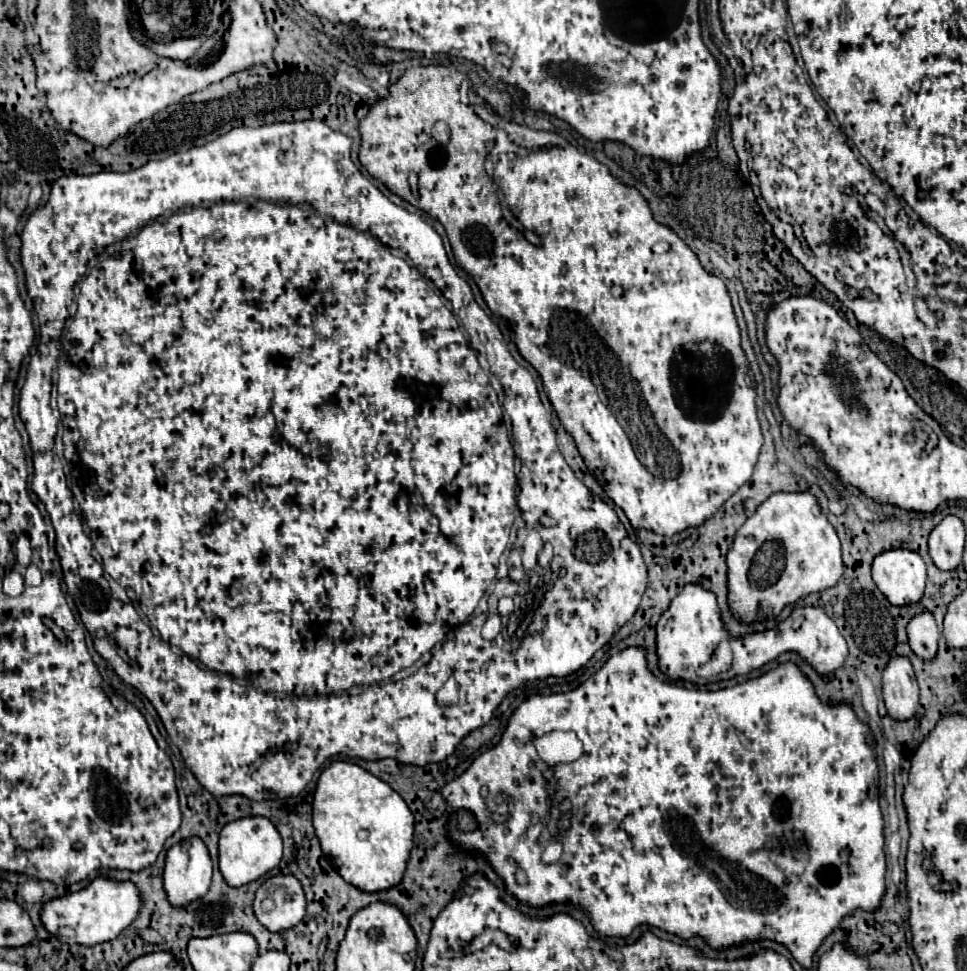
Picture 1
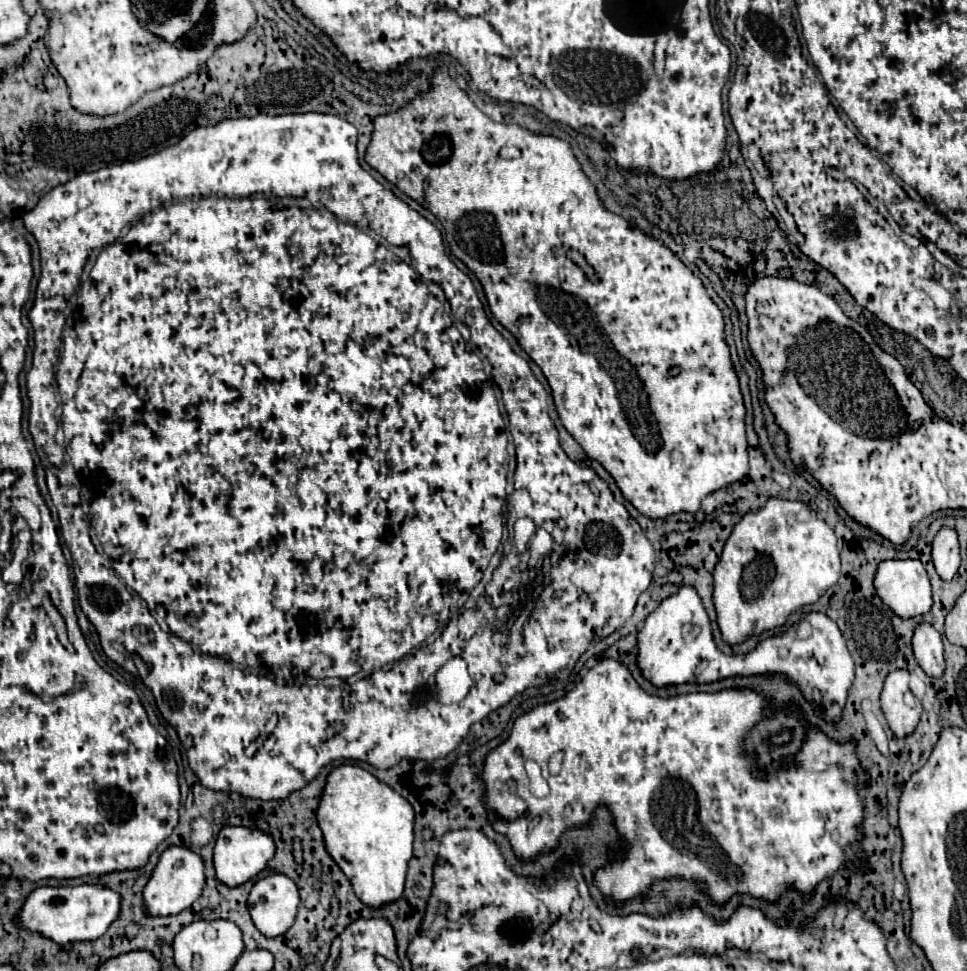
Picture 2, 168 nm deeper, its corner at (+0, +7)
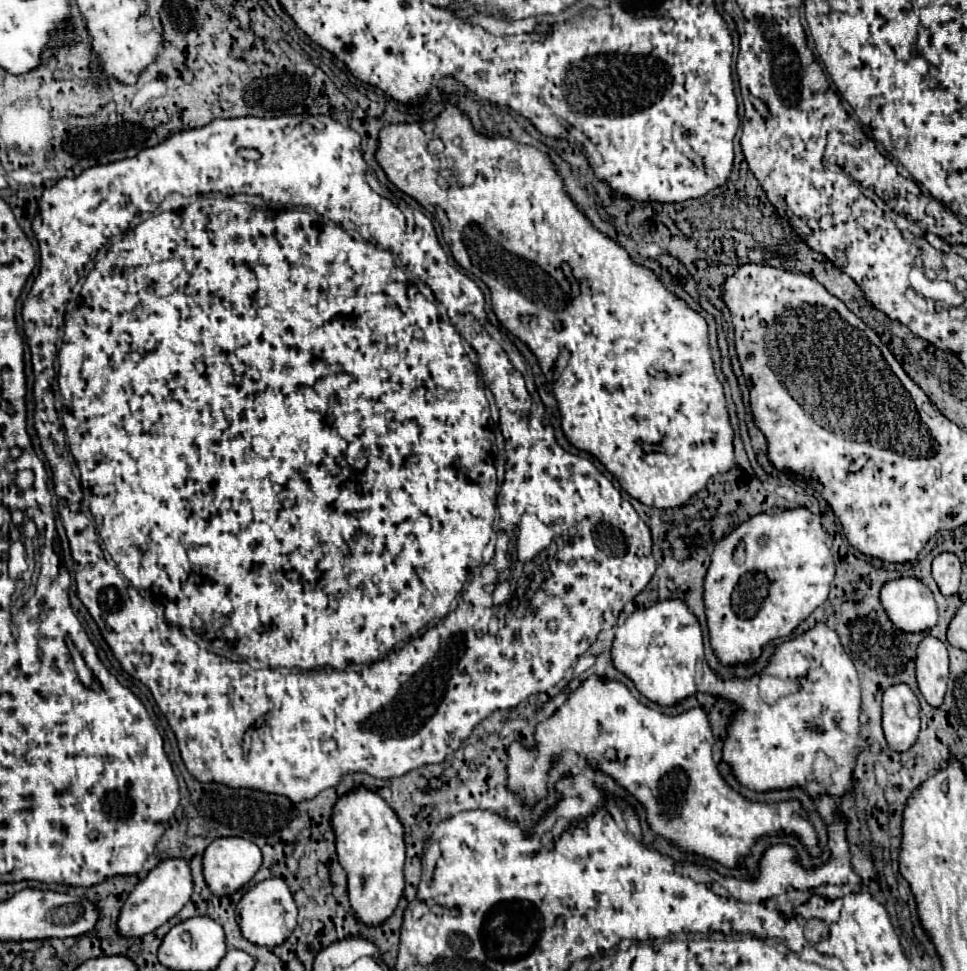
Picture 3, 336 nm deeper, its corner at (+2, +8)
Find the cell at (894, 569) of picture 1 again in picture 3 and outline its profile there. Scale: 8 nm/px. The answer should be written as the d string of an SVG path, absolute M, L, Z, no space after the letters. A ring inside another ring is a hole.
M900 577L886 581L880 589L880 601L890 621L902 631L924 631L938 621L934 595L920 579Z

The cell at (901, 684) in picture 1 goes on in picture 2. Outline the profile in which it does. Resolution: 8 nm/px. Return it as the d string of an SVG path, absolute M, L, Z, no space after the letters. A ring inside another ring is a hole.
M904 670L890 672L880 696L886 722L898 738L906 738L908 734L912 734L922 714L920 700L906 698L906 694L910 692L908 680L910 680L910 672L904 672Z

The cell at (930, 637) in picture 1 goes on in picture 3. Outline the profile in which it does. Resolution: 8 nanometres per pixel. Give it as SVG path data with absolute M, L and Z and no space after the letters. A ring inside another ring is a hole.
M926 635L920 641L916 649L916 677L924 699L932 707L942 705L948 683L948 651L940 639Z

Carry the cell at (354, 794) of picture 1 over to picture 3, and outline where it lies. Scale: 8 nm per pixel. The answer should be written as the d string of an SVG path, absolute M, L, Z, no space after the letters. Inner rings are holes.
M358 785L344 793L332 811L338 861L348 873L348 895L356 917L368 925L380 925L396 909L404 891L404 827L394 809L376 793Z

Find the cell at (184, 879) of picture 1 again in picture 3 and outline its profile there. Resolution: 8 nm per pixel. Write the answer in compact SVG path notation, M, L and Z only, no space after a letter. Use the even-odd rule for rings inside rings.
M164 859L146 875L142 883L134 887L134 891L126 899L118 919L118 931L130 937L142 937L146 933L152 933L168 919L172 919L190 901L192 891L194 891L194 879L188 863L184 859Z

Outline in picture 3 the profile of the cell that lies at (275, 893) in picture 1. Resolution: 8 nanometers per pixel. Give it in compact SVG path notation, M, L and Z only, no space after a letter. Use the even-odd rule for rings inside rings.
M272 877L266 881L256 883L238 903L236 907L238 913L238 923L242 929L242 935L256 943L256 945L266 945L266 947L276 947L280 943L286 941L286 937L294 931L296 927L296 915L298 915L298 907L292 899L292 893L288 889L288 885L284 883L284 879Z

